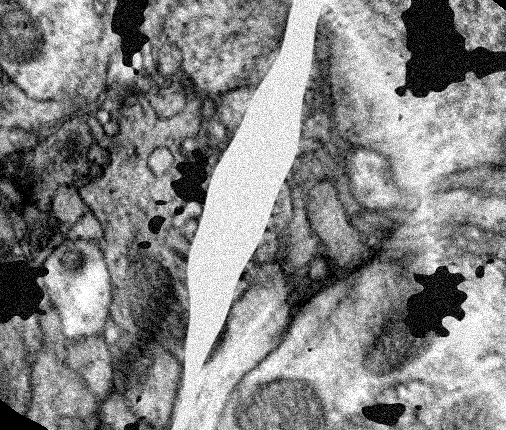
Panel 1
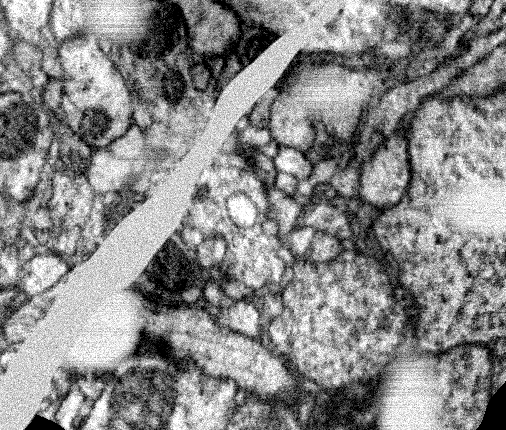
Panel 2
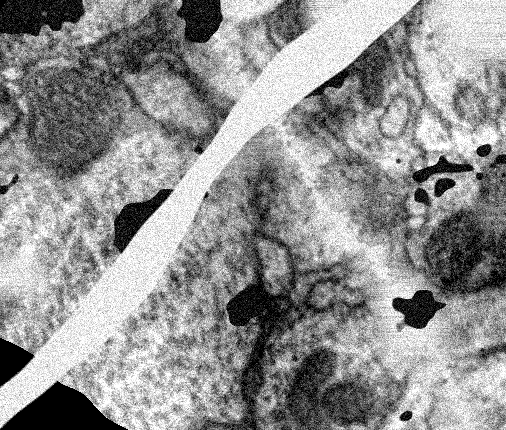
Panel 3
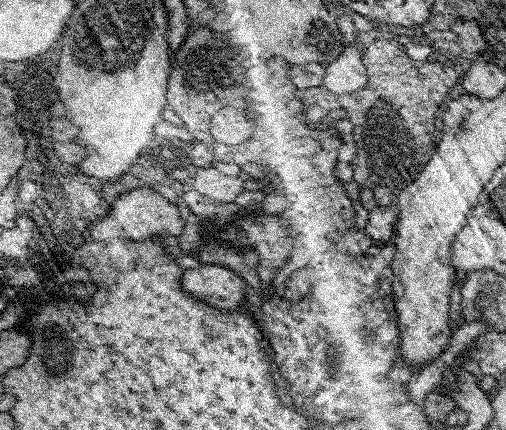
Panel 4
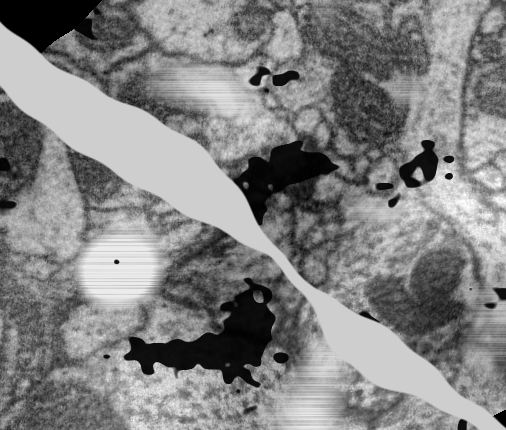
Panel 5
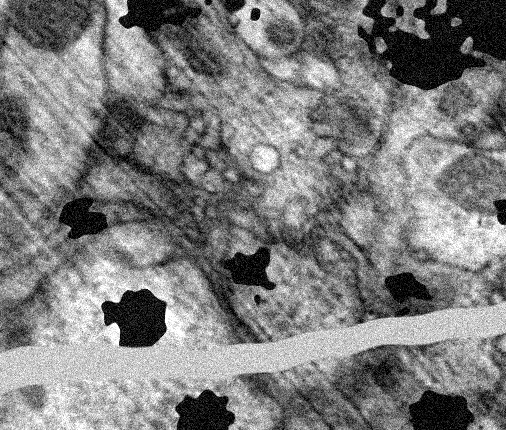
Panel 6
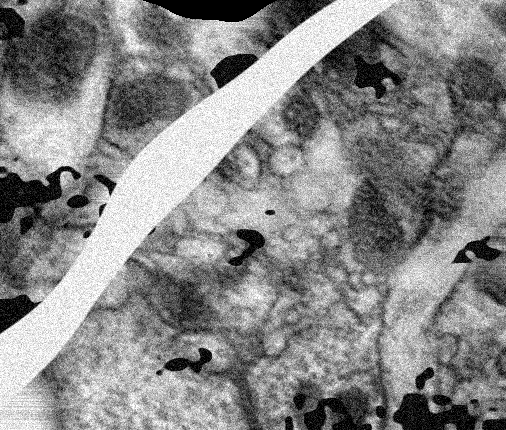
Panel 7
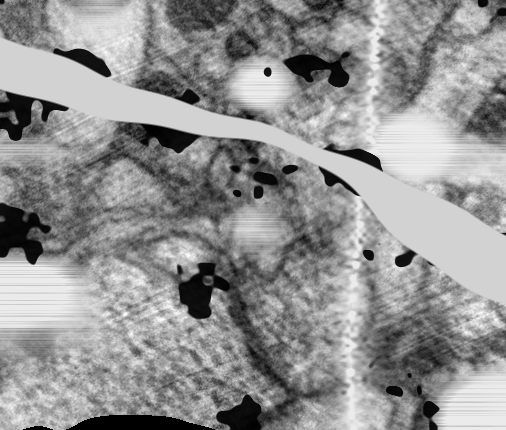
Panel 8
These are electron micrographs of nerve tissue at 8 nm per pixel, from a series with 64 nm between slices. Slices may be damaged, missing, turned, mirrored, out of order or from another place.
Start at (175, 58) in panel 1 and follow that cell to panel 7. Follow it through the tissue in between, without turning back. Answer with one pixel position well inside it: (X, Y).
(339, 316)

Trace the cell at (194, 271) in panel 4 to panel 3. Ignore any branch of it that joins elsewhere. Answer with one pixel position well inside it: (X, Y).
(278, 277)

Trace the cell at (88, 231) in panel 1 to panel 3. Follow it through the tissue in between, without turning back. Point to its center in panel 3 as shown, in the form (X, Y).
(431, 132)

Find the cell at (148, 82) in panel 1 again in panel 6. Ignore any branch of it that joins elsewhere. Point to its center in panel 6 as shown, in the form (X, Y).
(334, 214)

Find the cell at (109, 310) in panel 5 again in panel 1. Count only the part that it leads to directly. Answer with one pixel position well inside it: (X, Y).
(327, 215)

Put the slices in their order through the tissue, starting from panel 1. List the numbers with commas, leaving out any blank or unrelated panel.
1, 6, 2, 8, 4, 7, 5, 3

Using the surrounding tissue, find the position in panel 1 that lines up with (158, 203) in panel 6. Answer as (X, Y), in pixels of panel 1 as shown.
(328, 200)

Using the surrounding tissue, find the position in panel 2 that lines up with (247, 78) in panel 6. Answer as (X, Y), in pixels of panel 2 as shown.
(162, 132)

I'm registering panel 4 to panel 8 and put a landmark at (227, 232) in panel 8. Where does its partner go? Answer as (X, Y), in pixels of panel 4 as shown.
(253, 265)

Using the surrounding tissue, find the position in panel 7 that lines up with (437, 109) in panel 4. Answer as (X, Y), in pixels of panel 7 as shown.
(423, 189)

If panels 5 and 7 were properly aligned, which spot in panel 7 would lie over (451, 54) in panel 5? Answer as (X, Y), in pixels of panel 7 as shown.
(485, 222)

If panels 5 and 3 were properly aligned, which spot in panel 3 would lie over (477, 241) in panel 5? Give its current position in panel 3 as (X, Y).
(389, 428)

